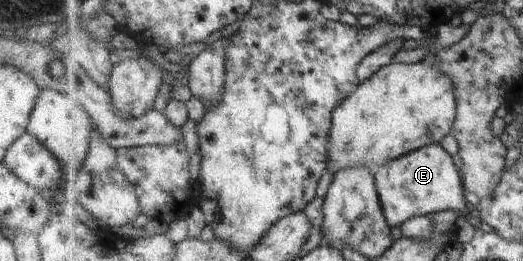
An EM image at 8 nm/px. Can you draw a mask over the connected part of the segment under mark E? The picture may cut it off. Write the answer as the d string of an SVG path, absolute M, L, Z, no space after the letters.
M440 144L420 148L416 152L397 158L379 169L374 169L377 190L390 227L401 227L405 221L420 216L456 210L466 212L465 182L461 170L456 169L452 155Z

